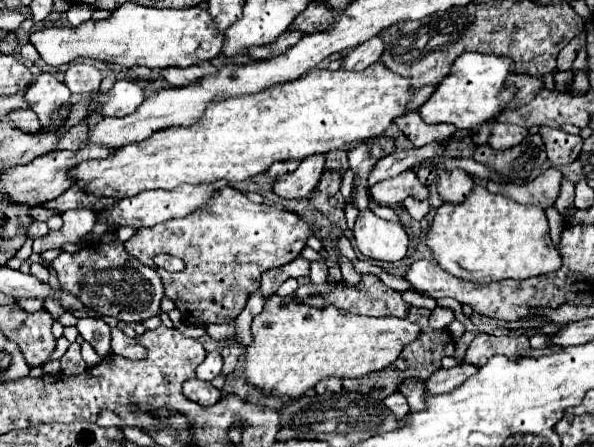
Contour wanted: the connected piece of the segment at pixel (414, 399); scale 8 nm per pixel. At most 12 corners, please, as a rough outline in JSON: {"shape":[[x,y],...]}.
{"shape":[[405,379],[397,391],[407,397],[411,411],[421,411],[423,381]]}

